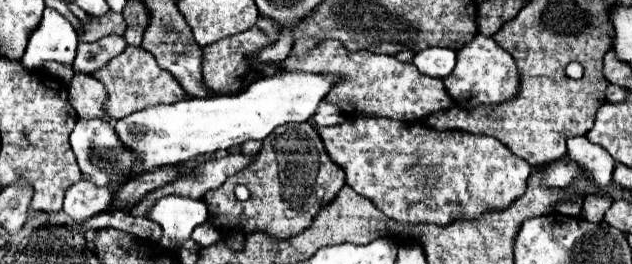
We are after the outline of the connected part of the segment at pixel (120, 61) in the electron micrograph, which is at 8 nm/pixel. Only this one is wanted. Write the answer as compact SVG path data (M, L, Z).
M127 47L121 55L111 59L107 63L107 67L101 67L99 71L95 71L93 77L105 85L107 101L105 101L103 109L115 121L131 115L133 111L139 111L139 109L151 107L151 105L159 105L159 103L175 103L175 101L187 97L187 93L183 91L183 87L179 87L175 77L171 73L163 71L155 63L155 57L147 51L143 51L141 47Z

